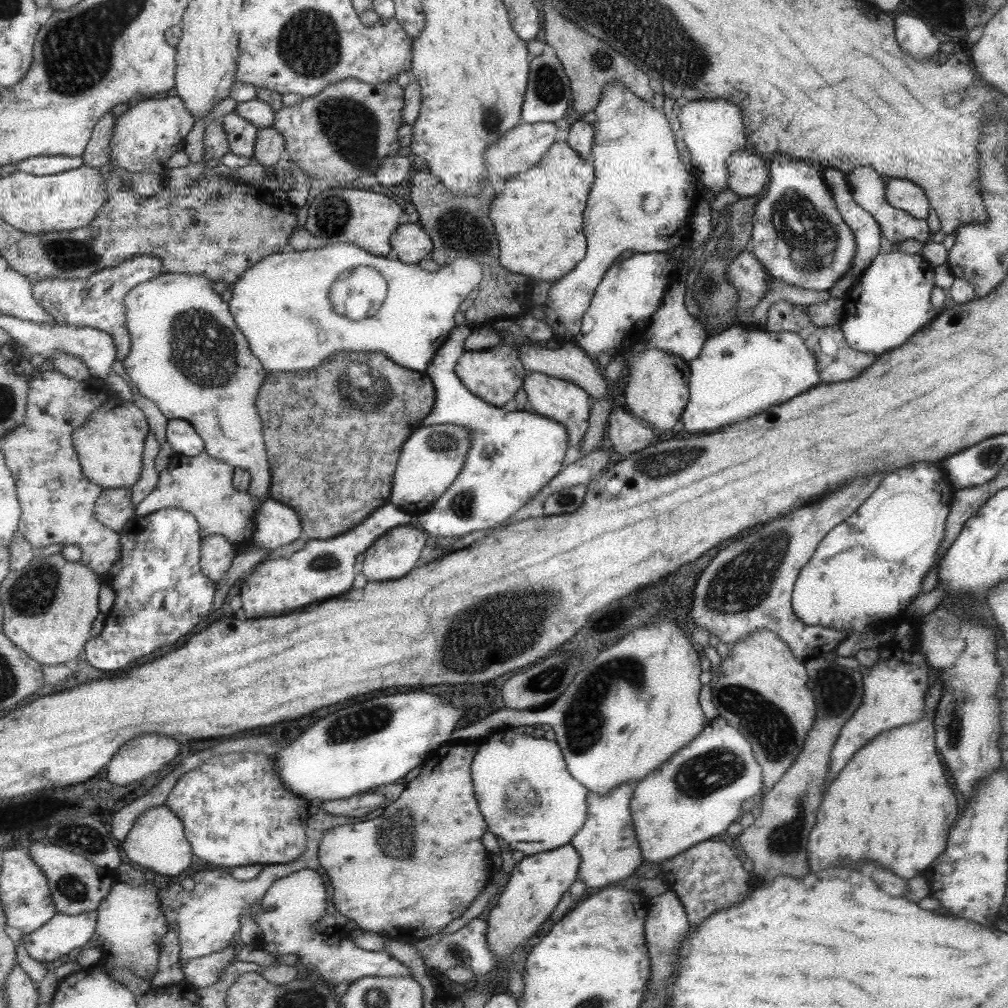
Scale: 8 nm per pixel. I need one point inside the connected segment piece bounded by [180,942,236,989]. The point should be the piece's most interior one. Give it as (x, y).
(198, 973)

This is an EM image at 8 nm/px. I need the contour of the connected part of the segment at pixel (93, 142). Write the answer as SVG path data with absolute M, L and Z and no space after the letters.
M107 113L94 128L93 136L87 145L86 152L82 156L85 166L101 168L110 164L111 160L111 139L114 137L115 123L117 117Z

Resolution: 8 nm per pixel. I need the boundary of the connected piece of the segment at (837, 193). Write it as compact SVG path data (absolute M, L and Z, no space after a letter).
M825 168L823 178L826 185L833 192L833 199L837 205L838 213L846 221L846 225L854 233L857 248L854 253L853 266L850 268L853 278L857 279L871 265L879 252L879 240L882 230L872 215L851 198L849 182L846 174L834 168Z

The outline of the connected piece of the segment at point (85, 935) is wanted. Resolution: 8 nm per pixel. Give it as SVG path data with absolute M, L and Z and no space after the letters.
M89 911L83 914L69 915L57 913L45 926L31 934L23 934L27 950L30 955L42 962L55 962L62 956L73 952L75 948L87 944L98 927L98 911Z

